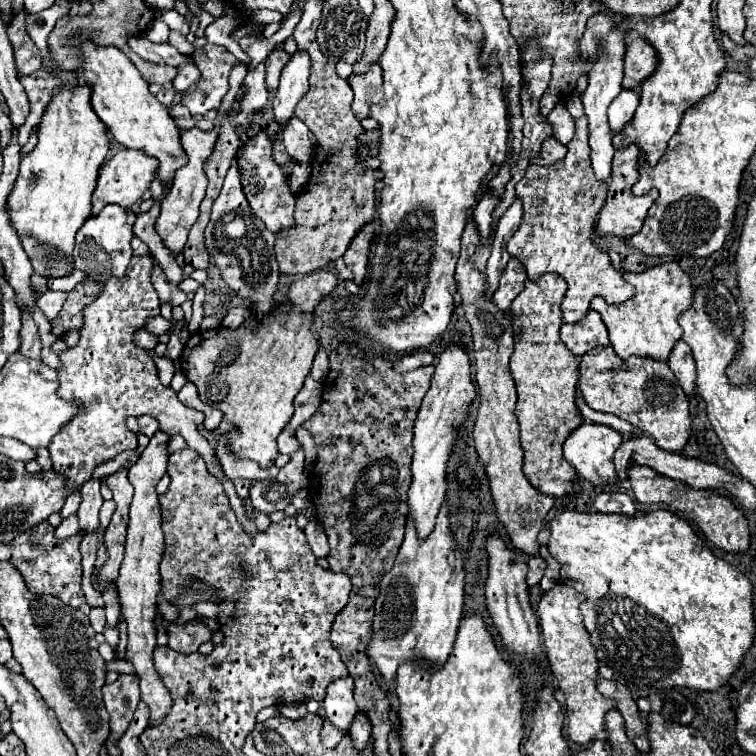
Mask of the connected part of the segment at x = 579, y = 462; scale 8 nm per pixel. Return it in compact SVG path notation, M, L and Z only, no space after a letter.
M584 421L580 427L576 427L568 439L564 441L564 459L576 469L576 473L590 481L592 485L614 485L616 481L616 471L614 471L614 451L622 443L622 435L614 431L608 425L598 425L598 423L588 423Z

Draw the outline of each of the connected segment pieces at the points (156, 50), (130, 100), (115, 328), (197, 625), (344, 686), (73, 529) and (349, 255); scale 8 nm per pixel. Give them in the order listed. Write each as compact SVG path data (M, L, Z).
M138 35L136 39L132 39L130 47L134 53L138 53L140 57L154 61L154 63L168 63L168 65L176 65L176 67L186 65L186 63L194 63L194 59L190 55L178 53L168 43L152 43L146 35Z
M82 31L70 33L66 45L78 53L82 67L78 77L92 87L92 109L100 121L108 127L112 137L126 145L128 149L142 149L146 155L152 155L160 161L158 177L166 183L174 177L174 171L186 163L186 155L180 143L180 131L170 117L168 109L148 91L148 83L142 79L140 71L118 47L104 47L84 37Z
M134 255L130 259L124 277L112 277L102 285L100 295L84 307L84 323L80 329L80 341L74 347L60 351L58 389L56 395L64 401L76 401L80 411L56 433L50 441L52 469L66 479L66 487L76 491L86 483L94 467L112 459L114 455L136 449L136 435L126 427L126 417L152 415L158 417L164 433L182 435L188 447L204 455L212 475L222 479L220 467L214 463L210 443L200 435L198 425L204 421L204 413L186 407L178 401L176 391L164 387L158 379L158 369L152 357L132 341L132 333L144 327L146 319L160 313L160 299L152 287L150 275L154 269L152 255Z
M192 619L182 625L178 621L170 621L166 627L168 647L178 653L194 653L206 641L210 641L212 631L202 619Z
M352 677L340 679L336 683L328 685L326 699L324 699L324 711L328 721L338 727L342 733L350 731L350 725L356 717L356 701L354 701L354 683Z
M66 517L56 529L54 529L54 537L56 539L68 539L68 537L72 537L72 535L76 535L80 531L80 527L78 527L78 519L76 517Z
M368 223L352 237L352 241L350 241L350 245L344 253L344 263L354 273L354 283L356 285L360 285L364 281L366 263L368 263L368 247L370 247L372 237L374 237L374 229Z

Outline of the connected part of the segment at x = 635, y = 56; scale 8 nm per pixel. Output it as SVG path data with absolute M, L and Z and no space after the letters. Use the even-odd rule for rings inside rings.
M636 37L628 49L624 59L624 87L638 87L652 71L656 69L656 55L644 39Z

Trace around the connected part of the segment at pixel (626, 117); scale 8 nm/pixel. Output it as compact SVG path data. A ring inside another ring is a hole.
M636 89L620 91L620 95L608 107L608 121L610 121L612 131L620 131L632 119L638 103L640 103L640 95Z

